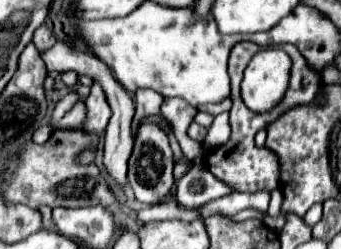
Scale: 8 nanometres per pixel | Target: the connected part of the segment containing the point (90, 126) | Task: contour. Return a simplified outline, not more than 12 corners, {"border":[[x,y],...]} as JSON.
{"border":[[93,82],[87,104],[87,132],[103,132],[111,108],[99,82]]}

